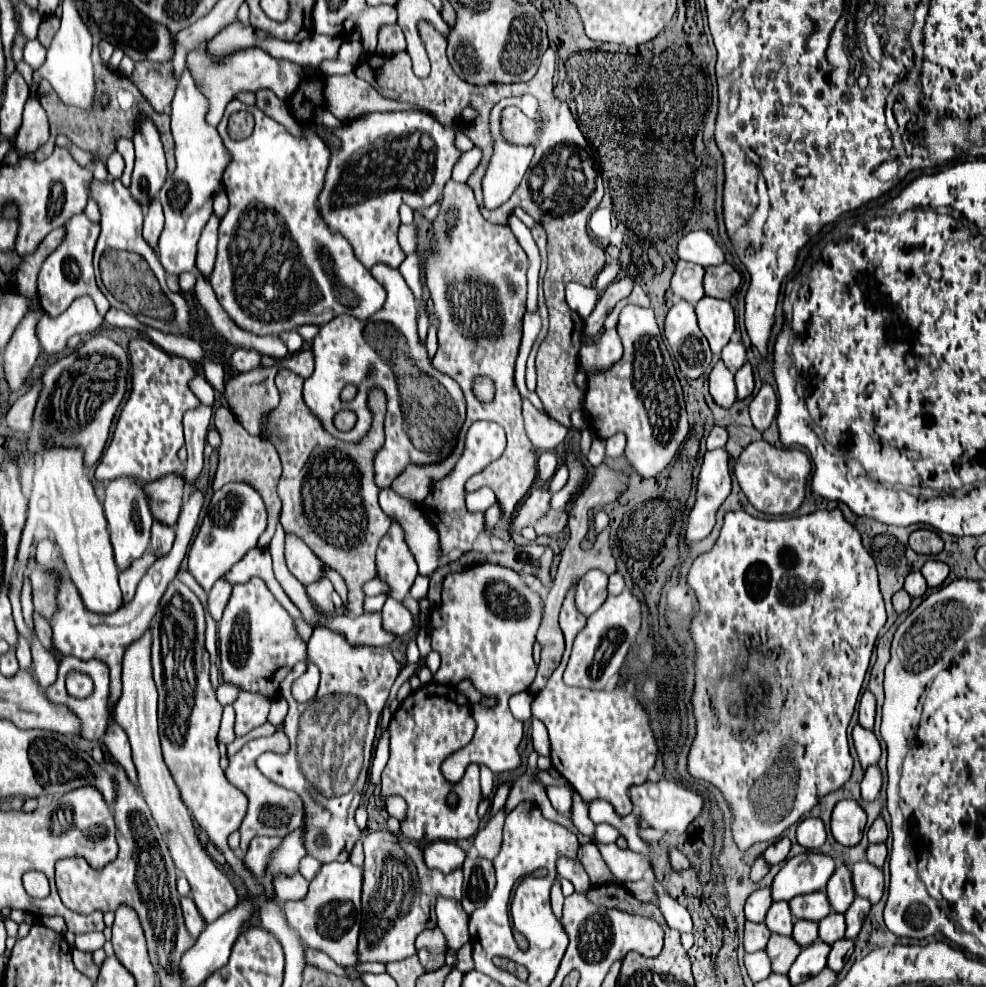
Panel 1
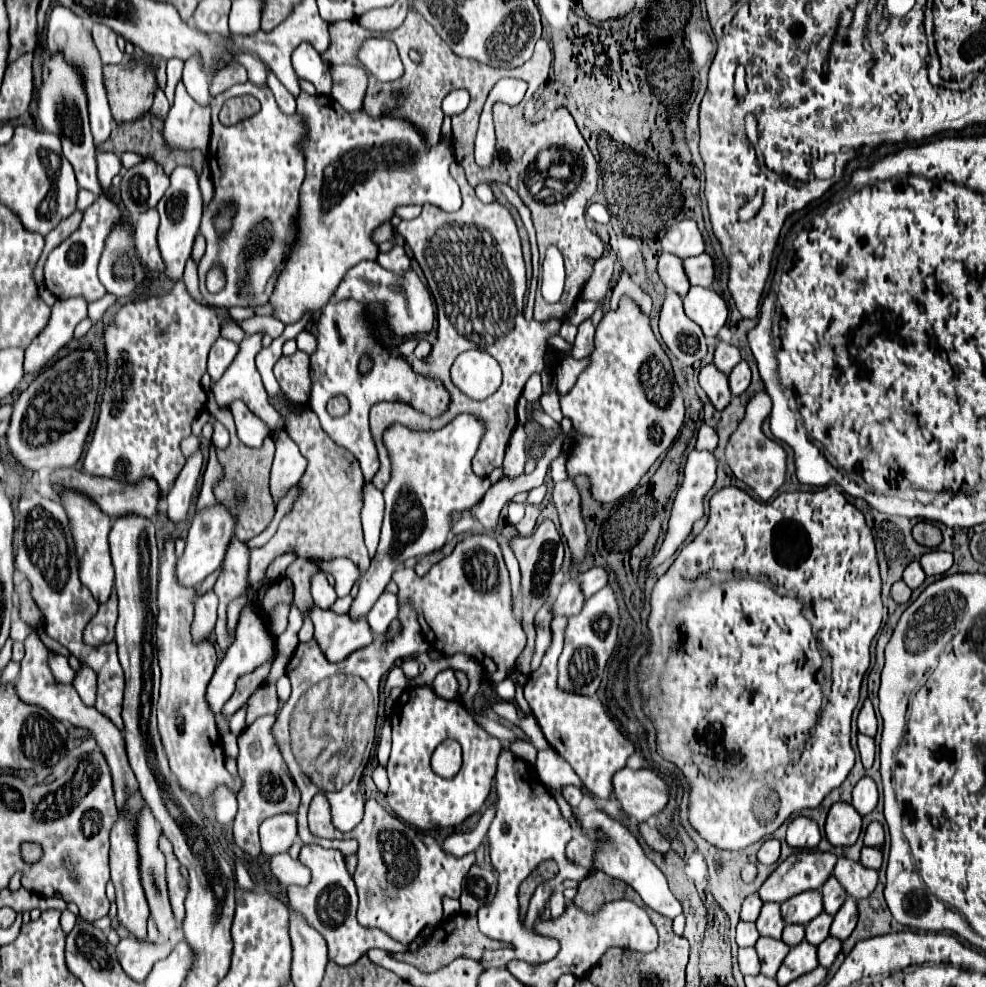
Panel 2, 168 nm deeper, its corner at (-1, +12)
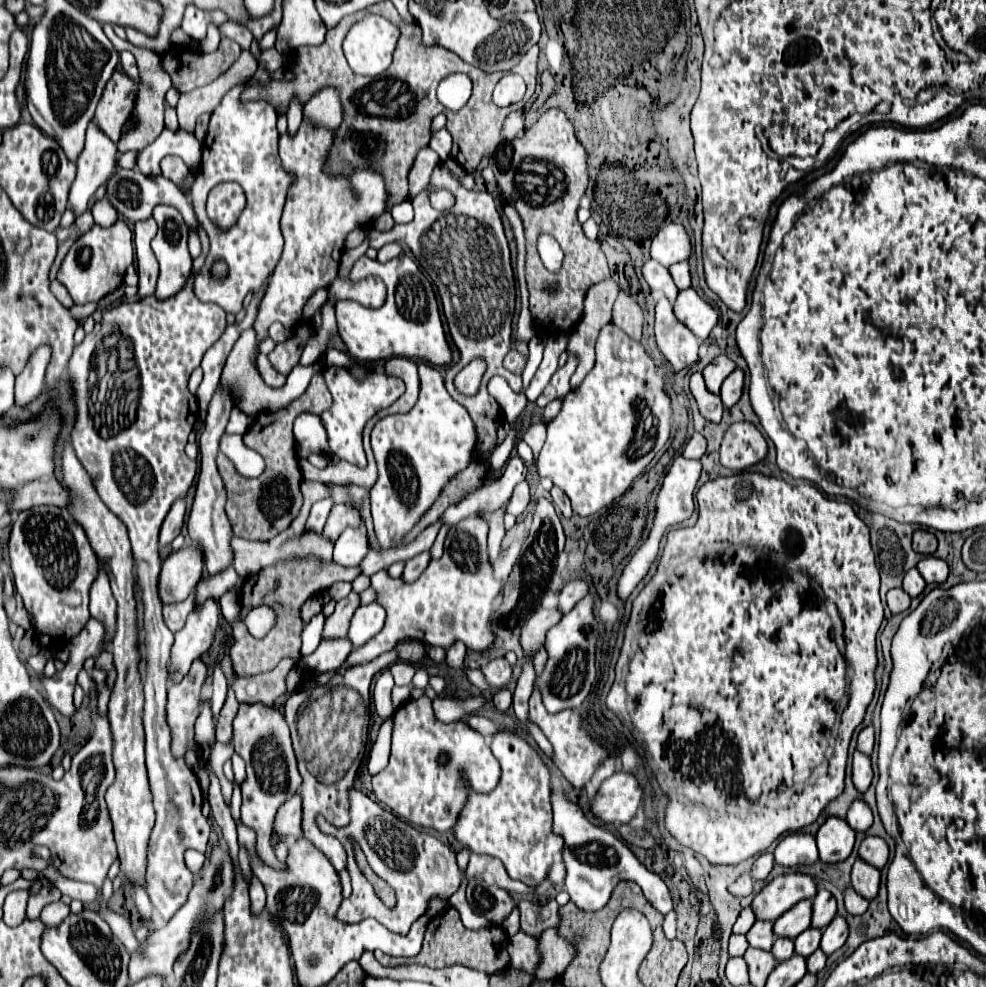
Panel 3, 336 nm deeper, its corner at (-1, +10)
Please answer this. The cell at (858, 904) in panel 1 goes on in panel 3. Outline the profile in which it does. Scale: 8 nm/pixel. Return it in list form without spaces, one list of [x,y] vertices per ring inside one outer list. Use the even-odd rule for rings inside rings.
[[[835,916],[835,918],[831,920],[831,924],[823,930],[821,950],[823,950],[827,956],[833,954],[835,950],[839,950],[839,948],[845,944],[847,936],[849,936],[849,924],[847,924],[847,920],[841,918],[841,916]]]

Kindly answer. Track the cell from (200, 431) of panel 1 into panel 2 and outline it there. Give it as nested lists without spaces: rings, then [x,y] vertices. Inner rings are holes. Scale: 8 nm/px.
[[[195,452],[193,456],[189,456],[185,468],[181,470],[179,478],[175,480],[173,488],[167,494],[167,518],[173,524],[183,522],[187,516],[191,496],[193,496],[195,486],[197,486],[197,478],[201,474],[201,464],[203,464],[201,452]]]

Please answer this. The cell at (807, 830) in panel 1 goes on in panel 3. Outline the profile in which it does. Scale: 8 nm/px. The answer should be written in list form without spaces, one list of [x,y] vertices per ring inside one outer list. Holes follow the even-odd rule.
[[[805,832],[787,834],[775,848],[775,862],[781,866],[813,864],[819,858],[815,836]]]

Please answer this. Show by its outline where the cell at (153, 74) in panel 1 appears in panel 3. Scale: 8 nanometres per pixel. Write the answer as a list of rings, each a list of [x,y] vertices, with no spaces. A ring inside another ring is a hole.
[[[117,70],[107,82],[95,112],[97,124],[113,142],[119,140],[121,130],[135,108],[135,100],[137,100],[135,80],[127,76],[123,70]]]

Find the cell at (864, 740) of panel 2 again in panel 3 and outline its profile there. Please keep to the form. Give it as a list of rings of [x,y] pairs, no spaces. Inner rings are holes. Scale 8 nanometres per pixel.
[[[855,750],[853,754],[853,784],[859,792],[865,792],[871,784],[873,768],[871,768],[871,756]]]

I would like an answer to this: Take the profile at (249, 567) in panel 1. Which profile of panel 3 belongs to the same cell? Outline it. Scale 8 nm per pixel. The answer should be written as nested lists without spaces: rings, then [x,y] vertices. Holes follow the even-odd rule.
[[[191,594],[187,600],[177,602],[177,604],[167,604],[165,606],[165,624],[169,626],[171,632],[177,632],[185,626],[185,620],[189,616],[189,612],[197,606],[195,602],[195,594]]]

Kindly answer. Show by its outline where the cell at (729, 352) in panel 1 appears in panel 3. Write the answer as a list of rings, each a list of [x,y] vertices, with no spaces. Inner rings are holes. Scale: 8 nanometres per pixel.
[[[725,354],[717,356],[717,358],[715,358],[709,366],[705,366],[705,370],[703,370],[703,376],[705,376],[705,384],[707,384],[707,388],[709,388],[711,392],[719,394],[719,388],[721,388],[723,380],[725,380],[735,368],[737,368],[735,362],[733,362],[731,358],[727,358]]]

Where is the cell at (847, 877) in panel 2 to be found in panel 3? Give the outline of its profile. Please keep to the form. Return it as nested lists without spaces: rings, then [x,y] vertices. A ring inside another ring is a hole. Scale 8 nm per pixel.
[[[853,886],[845,888],[845,908],[847,908],[849,914],[855,914],[855,916],[863,914],[867,910],[867,906],[869,906],[869,900],[863,898],[861,894],[857,894],[853,890]]]

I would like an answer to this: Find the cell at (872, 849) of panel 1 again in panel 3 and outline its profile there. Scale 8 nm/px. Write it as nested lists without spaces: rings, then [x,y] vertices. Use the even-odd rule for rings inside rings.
[[[857,858],[851,872],[851,886],[865,898],[875,898],[879,890],[879,870],[865,860]]]

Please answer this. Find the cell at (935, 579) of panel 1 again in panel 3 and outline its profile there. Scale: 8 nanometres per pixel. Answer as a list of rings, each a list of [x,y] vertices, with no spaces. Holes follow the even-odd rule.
[[[927,556],[917,564],[917,570],[921,572],[921,576],[925,578],[927,584],[943,584],[947,580],[949,574],[949,566],[945,560],[935,558],[935,556]]]

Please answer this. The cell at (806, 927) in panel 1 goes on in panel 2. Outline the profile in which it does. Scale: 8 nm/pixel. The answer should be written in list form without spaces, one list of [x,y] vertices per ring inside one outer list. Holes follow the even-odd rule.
[[[793,924],[793,926],[785,926],[783,928],[783,938],[781,940],[785,944],[789,944],[789,946],[797,946],[803,940],[803,936],[805,936],[805,926]]]

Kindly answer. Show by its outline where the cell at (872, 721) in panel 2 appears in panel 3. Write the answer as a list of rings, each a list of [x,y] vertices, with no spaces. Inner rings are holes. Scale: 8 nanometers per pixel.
[[[873,724],[865,726],[859,736],[857,736],[857,748],[865,754],[871,754],[873,752],[873,744],[875,744],[875,730],[873,730]]]

